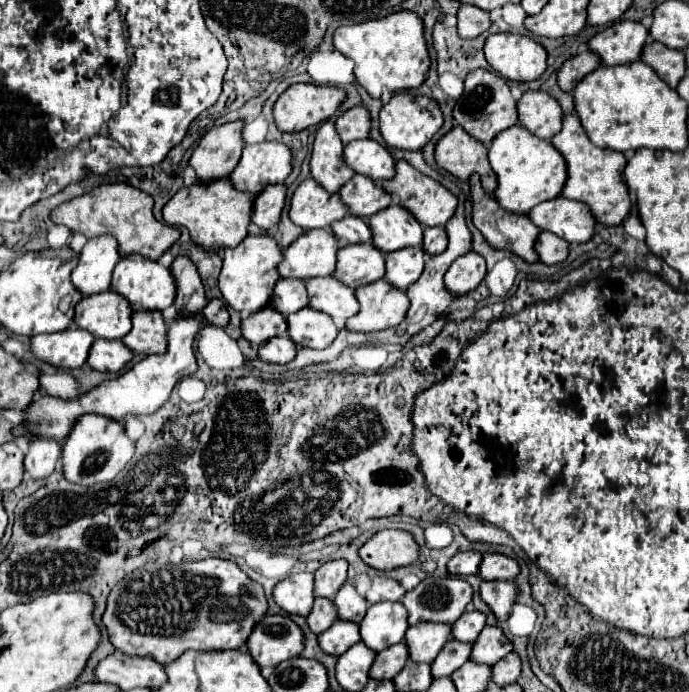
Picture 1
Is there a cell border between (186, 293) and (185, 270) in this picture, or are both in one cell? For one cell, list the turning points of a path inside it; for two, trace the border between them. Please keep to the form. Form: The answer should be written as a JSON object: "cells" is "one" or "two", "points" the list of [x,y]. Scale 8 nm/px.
{"cells":"one","points":[[186,282]]}

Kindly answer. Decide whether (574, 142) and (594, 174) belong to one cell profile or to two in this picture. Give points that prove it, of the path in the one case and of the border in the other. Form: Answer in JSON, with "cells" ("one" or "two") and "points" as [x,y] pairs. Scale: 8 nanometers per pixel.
{"cells":"one","points":[[573,166]]}

